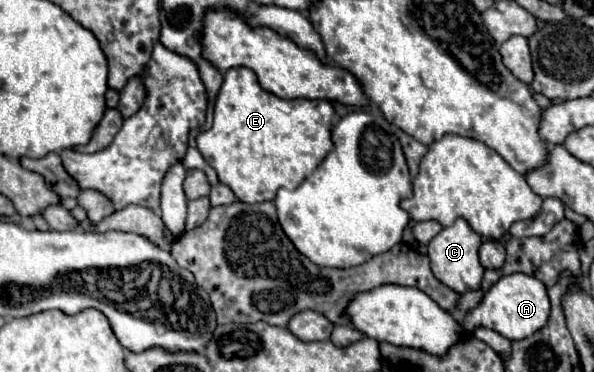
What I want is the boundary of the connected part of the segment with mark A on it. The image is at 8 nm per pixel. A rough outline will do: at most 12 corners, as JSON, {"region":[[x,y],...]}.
{"region":[[500,277],[462,327],[530,337],[548,321],[544,283]]}

